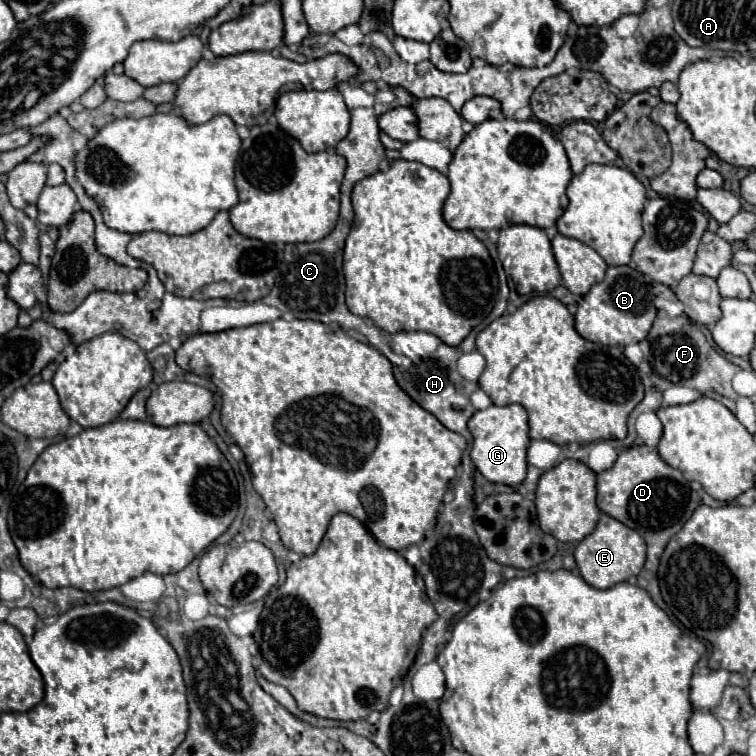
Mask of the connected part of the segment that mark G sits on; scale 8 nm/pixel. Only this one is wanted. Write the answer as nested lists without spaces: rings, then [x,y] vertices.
[[[490,405],[484,411],[476,411],[472,419],[468,421],[468,429],[474,437],[474,445],[470,451],[470,457],[476,465],[476,469],[492,483],[504,483],[510,487],[516,487],[526,477],[526,449],[530,443],[528,437],[528,415],[522,405]]]

